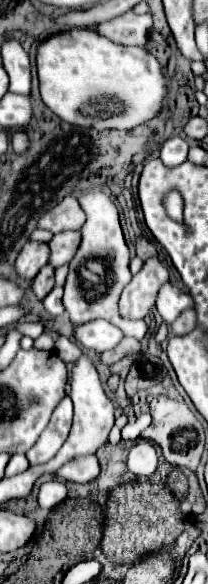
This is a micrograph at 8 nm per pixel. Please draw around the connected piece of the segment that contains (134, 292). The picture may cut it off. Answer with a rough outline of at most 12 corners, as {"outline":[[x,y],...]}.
{"outline":[[149,258],[119,300],[121,316],[139,320],[155,308],[167,268]]}

